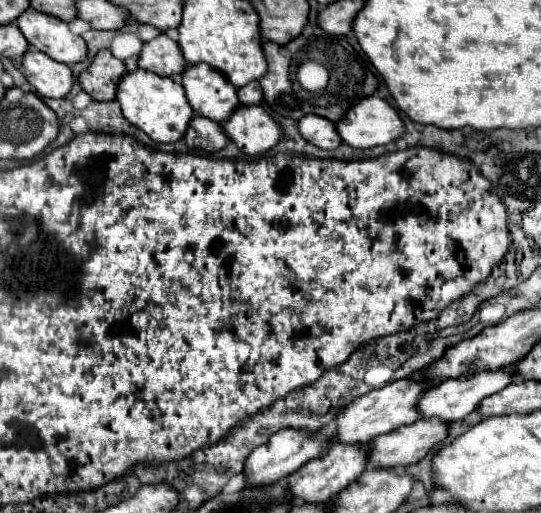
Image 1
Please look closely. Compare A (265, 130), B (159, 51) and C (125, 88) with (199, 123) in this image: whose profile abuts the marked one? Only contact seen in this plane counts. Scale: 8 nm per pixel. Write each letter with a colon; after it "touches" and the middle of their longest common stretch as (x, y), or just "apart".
A: touches (226, 132)
B: apart
C: touches (187, 126)

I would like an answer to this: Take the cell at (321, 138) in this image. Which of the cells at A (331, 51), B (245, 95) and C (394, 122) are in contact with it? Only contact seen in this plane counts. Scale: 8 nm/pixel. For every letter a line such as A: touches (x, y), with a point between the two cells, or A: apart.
A: touches (318, 115)
B: apart
C: touches (338, 132)

